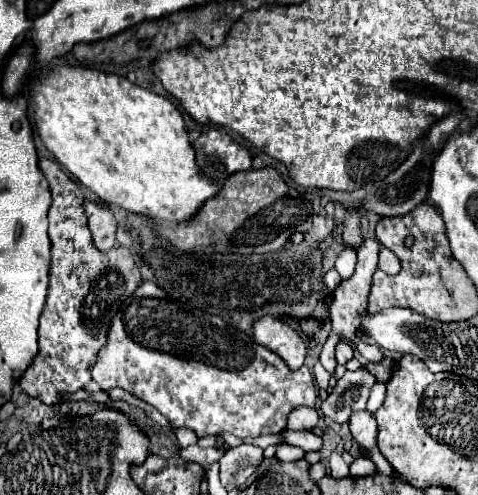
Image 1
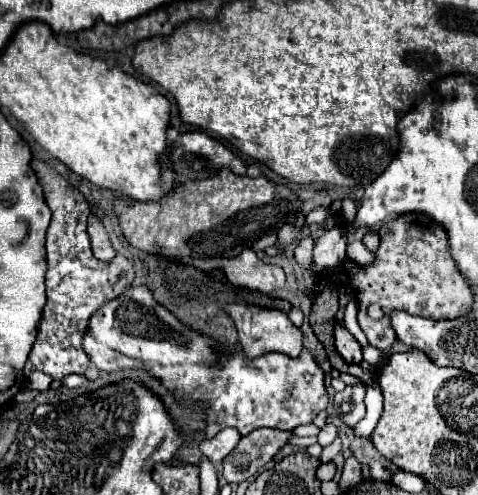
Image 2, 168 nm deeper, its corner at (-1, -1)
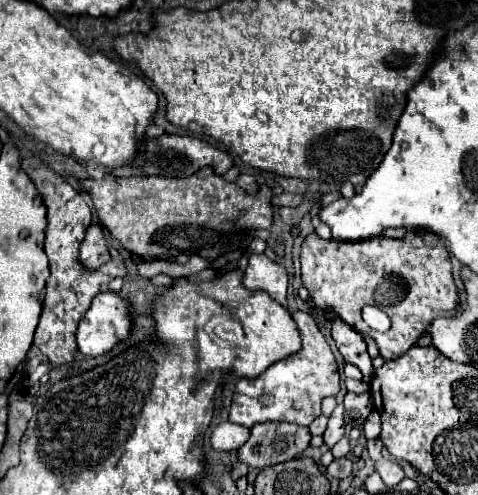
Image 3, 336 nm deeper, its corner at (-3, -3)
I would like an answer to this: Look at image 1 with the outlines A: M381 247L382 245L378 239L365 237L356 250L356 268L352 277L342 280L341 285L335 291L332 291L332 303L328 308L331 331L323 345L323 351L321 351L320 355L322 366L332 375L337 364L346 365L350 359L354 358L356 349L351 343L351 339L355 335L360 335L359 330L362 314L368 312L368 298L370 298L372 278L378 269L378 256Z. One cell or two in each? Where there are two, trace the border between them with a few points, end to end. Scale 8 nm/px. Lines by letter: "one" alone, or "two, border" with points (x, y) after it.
A: two, border (350, 342), (347, 339), (342, 339), (335, 346), (334, 355), (337, 363)

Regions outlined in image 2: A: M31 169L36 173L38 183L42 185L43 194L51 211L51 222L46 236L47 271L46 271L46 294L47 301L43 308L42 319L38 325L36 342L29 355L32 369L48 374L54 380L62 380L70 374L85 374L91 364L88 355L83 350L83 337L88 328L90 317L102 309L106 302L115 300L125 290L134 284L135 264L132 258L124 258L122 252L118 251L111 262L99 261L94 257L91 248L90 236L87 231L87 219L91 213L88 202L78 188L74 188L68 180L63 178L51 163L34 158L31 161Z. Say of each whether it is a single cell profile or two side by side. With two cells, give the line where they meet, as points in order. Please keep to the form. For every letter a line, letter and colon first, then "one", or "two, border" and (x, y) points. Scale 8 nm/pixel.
A: one

